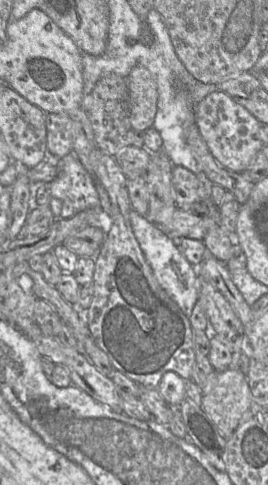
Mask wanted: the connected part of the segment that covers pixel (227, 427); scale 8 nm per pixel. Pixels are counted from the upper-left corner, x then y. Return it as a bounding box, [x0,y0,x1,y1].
[201,369,252,442]

